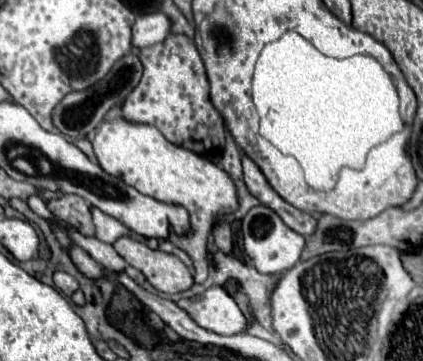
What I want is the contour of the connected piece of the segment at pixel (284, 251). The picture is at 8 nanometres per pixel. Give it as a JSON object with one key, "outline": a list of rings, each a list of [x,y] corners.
{"outline":[[[259,204],[253,206],[247,216],[241,222],[241,232],[243,232],[243,242],[245,242],[245,252],[249,254],[253,266],[261,274],[281,274],[289,268],[293,268],[303,252],[305,238],[297,232],[293,232],[289,226],[283,224],[283,220],[267,206]]]}

